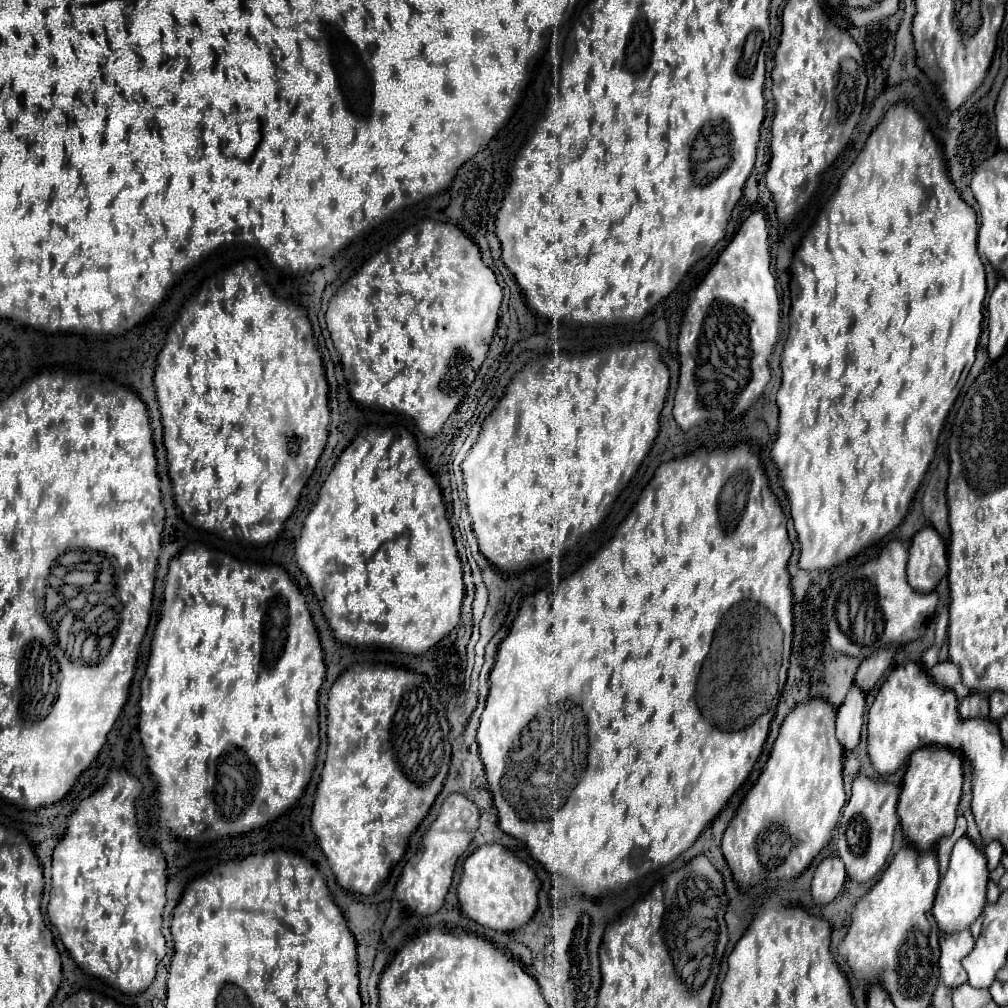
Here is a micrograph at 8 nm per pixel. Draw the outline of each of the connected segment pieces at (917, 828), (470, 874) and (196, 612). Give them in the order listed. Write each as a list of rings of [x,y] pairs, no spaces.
[[[926,746],[918,748],[908,762],[898,802],[898,816],[904,836],[916,848],[932,848],[942,836],[948,836],[956,822],[956,808],[962,796],[962,760],[952,748]]]
[[[500,844],[480,846],[464,862],[464,872],[458,884],[458,900],[462,912],[482,926],[492,930],[512,932],[524,926],[536,912],[540,880],[534,870],[516,858],[508,848]]]
[[[194,543],[190,550],[180,552],[172,558],[164,602],[160,610],[160,620],[154,630],[150,658],[146,666],[146,674],[142,678],[142,698],[140,698],[140,738],[144,744],[144,752],[148,756],[148,768],[158,784],[158,814],[156,820],[162,828],[168,828],[176,838],[186,840],[218,840],[222,836],[234,836],[250,832],[252,828],[264,826],[272,818],[280,816],[288,808],[292,808],[302,796],[310,774],[316,764],[316,752],[320,746],[318,736],[318,690],[324,682],[326,666],[324,654],[318,638],[318,628],[312,620],[308,604],[294,584],[288,572],[282,572],[278,566],[248,566],[240,564],[236,558],[210,550],[206,546]]]

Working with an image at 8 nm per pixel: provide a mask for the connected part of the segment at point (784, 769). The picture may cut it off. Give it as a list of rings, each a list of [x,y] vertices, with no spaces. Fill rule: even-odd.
[[[810,698],[800,704],[784,718],[780,734],[772,746],[766,766],[758,780],[748,790],[734,818],[730,820],[722,836],[722,852],[734,874],[734,880],[748,888],[762,882],[764,878],[796,878],[802,874],[814,856],[830,842],[832,830],[846,804],[844,780],[842,780],[842,756],[844,748],[834,736],[836,708],[826,698]]]

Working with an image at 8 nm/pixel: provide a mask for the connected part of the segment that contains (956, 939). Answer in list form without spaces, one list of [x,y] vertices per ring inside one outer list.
[[[960,930],[954,934],[942,934],[940,936],[940,978],[948,988],[956,988],[968,980],[964,968],[962,968],[962,958],[968,956],[974,948],[974,938],[970,930]]]

